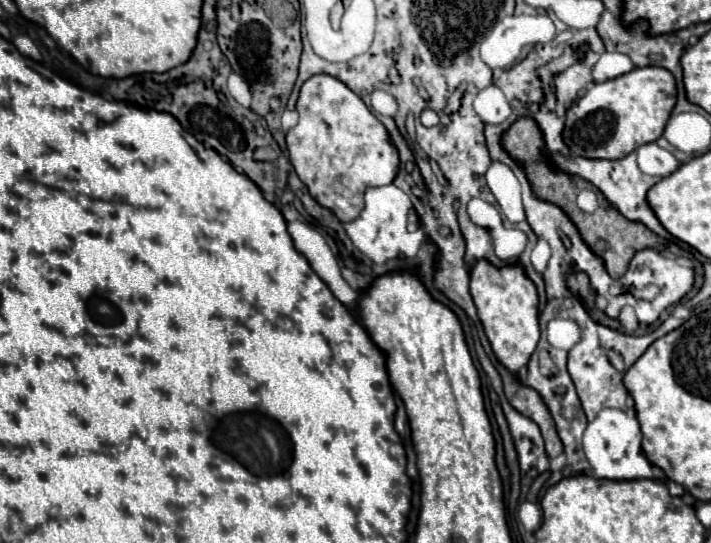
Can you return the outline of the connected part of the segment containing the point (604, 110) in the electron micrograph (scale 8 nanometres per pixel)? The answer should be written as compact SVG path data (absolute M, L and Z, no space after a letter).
M635 67L633 71L603 81L593 83L577 99L573 107L567 109L567 119L563 127L563 143L577 157L585 159L623 159L633 149L657 141L675 105L677 89L671 73L663 67Z

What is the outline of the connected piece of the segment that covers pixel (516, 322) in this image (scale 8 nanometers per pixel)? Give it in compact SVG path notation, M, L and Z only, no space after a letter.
M477 261L471 269L469 291L495 357L511 373L519 373L529 363L539 341L539 297L535 285L525 277L519 265L497 269L487 261Z

